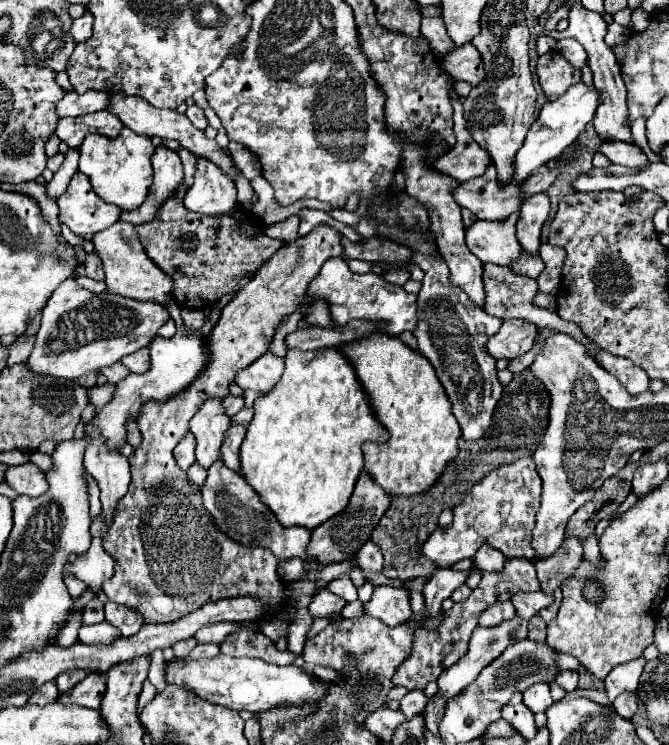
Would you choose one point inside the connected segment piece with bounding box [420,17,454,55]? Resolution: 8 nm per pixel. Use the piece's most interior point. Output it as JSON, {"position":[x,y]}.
{"position":[433,29]}

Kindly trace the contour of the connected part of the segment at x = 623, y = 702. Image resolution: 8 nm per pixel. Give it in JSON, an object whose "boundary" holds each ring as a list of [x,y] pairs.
{"boundary":[[[624,691],[620,697],[616,697],[614,701],[614,709],[620,717],[624,719],[632,719],[632,715],[636,713],[636,707],[638,707],[640,699],[638,699],[638,693],[636,691]]]}

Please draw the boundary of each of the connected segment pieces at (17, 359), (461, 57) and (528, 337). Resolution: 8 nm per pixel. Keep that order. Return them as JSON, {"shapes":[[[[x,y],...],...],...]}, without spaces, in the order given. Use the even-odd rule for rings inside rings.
{"shapes":[[[[20,335],[10,347],[8,347],[8,365],[16,365],[22,363],[24,359],[28,359],[28,355],[32,353],[36,343],[34,335]]],[[[472,43],[454,47],[442,57],[442,65],[456,81],[468,81],[470,85],[476,85],[480,83],[480,79],[484,79],[482,59]]],[[[504,319],[500,331],[488,339],[486,351],[494,359],[516,359],[532,349],[538,327],[526,319]]]]}

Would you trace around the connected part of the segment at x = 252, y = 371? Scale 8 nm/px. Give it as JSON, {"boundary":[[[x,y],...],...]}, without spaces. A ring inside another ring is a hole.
{"boundary":[[[266,351],[260,359],[256,359],[250,367],[240,371],[236,377],[236,385],[244,391],[252,389],[258,393],[268,393],[278,381],[284,371],[284,359]]]}

